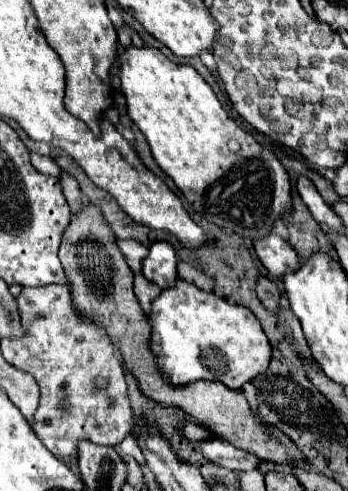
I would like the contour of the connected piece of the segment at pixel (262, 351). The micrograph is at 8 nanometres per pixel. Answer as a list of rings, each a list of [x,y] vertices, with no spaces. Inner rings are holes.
[[[156,241],[150,247],[148,257],[142,261],[142,273],[148,281],[164,289],[152,301],[152,311],[150,311],[152,333],[150,333],[148,349],[156,357],[156,365],[160,367],[160,373],[166,379],[166,383],[174,387],[182,387],[198,379],[208,379],[208,381],[220,381],[230,389],[240,389],[246,381],[250,381],[260,371],[264,371],[264,367],[268,367],[270,343],[260,327],[260,321],[254,317],[254,313],[242,305],[228,305],[226,299],[216,297],[214,293],[206,293],[192,283],[180,281],[176,277],[176,251],[168,241]]]

